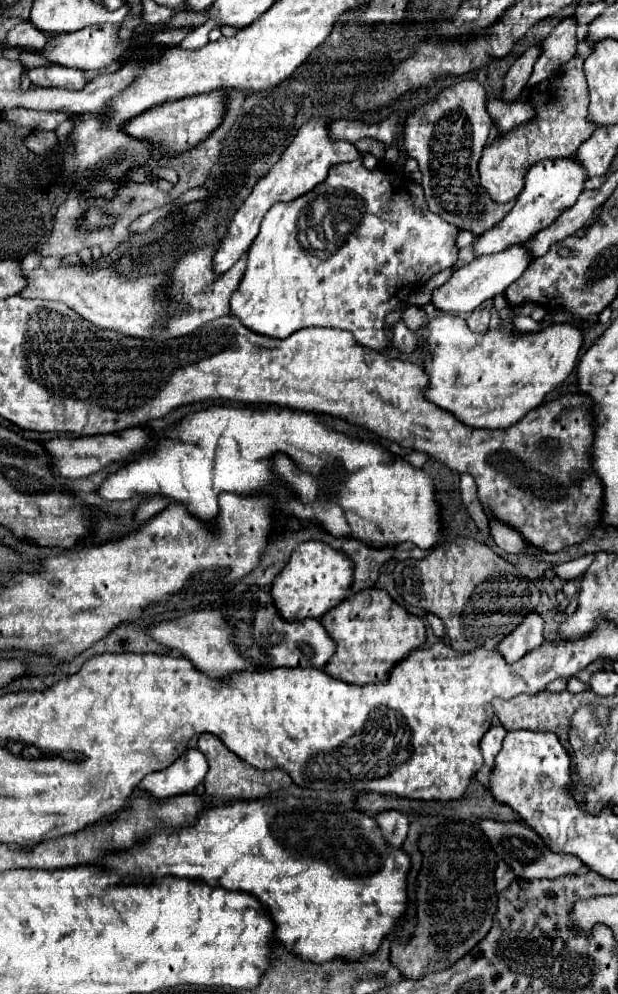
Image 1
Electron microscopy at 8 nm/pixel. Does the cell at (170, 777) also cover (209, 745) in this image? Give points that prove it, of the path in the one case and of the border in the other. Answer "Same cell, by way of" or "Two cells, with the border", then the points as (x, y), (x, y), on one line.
Two cells, with the border (198, 748), (204, 754), (204, 757), (206, 758), (208, 764), (208, 772), (206, 773), (203, 782)

